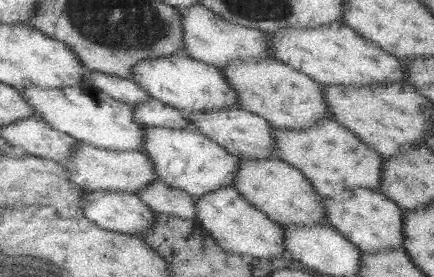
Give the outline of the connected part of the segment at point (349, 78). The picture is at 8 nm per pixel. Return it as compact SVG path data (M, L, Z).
M328 23L321 27L284 27L272 34L274 57L295 70L306 73L324 85L356 85L405 81L405 65L393 54L388 54L375 42L366 40L349 26Z

